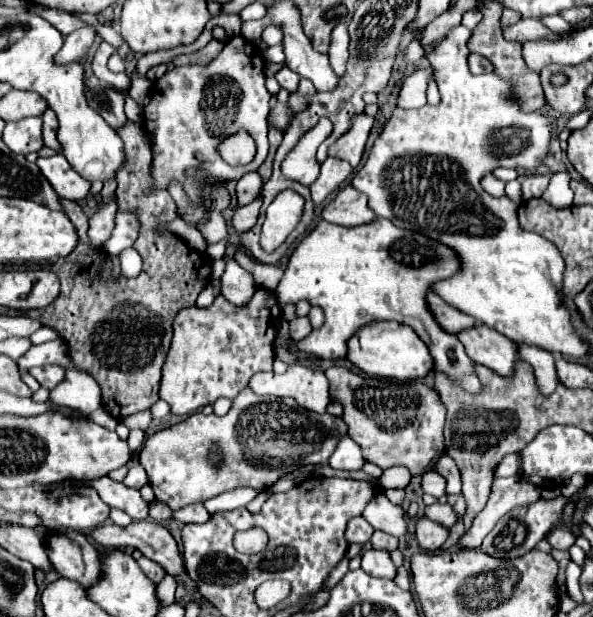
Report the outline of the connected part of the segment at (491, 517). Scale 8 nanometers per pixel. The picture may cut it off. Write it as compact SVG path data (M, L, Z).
M521 477L493 479L491 495L485 509L475 517L473 527L461 537L459 543L463 545L463 549L477 549L485 539L485 535L505 513L509 513L517 505L531 505L539 497L541 497L541 489L529 485L529 481Z

